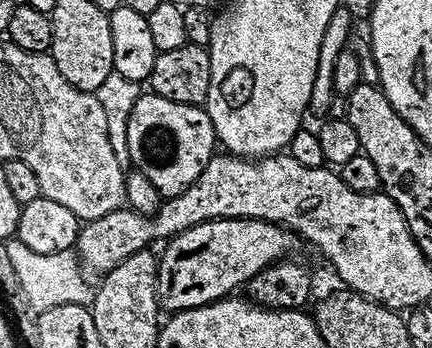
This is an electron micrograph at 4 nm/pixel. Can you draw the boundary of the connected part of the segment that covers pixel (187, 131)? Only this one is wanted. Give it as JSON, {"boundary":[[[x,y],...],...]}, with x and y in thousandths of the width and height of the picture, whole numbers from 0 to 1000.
{"boundary":[[[338,267],[315,302],[315,313],[306,313],[306,348],[296,348],[296,428],[301,457],[322,451],[322,463],[306,474],[308,489],[333,497],[377,566],[398,575],[410,560],[426,557],[468,506],[502,437],[505,408],[484,325],[468,307],[400,296],[368,273]]]}

